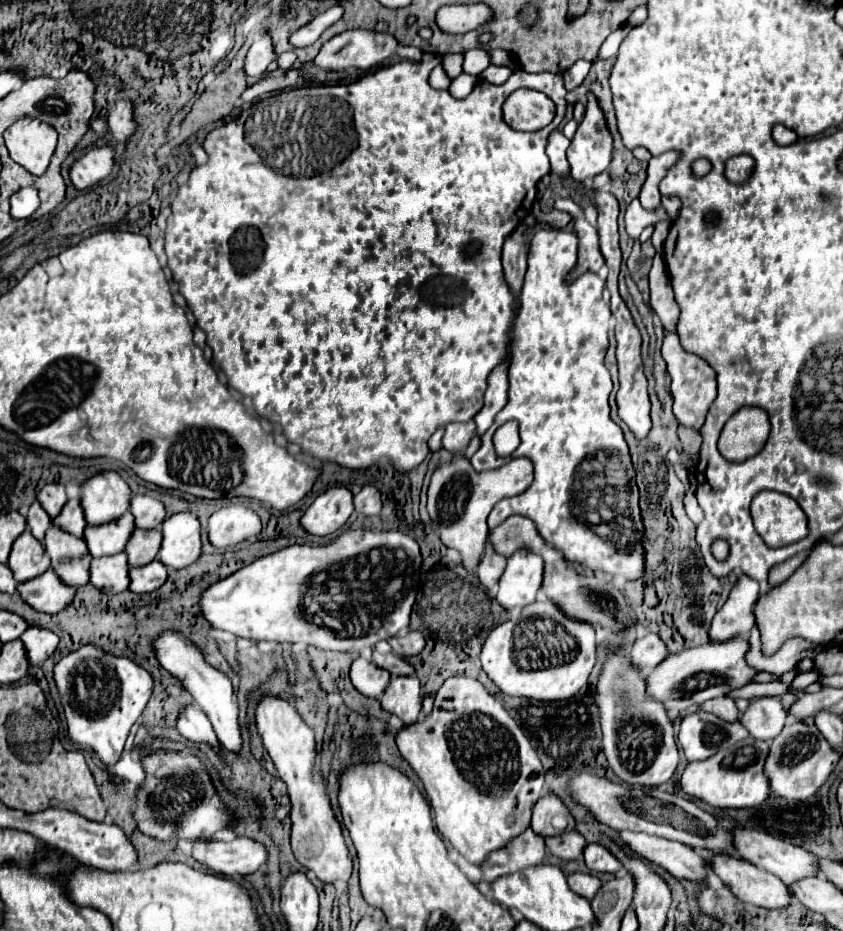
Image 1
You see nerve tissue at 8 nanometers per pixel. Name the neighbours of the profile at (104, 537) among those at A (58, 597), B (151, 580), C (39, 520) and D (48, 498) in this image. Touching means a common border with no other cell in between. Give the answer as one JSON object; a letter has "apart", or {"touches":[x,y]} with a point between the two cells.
{"A":"apart","B":"apart","C":"apart","D":"apart"}

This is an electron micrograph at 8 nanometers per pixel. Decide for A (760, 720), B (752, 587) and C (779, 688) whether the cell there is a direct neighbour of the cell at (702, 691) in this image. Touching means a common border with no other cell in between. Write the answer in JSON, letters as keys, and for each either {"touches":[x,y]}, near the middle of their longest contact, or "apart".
{"A":"apart","B":{"touches":[729,638]},"C":{"touches":[737,688]}}

